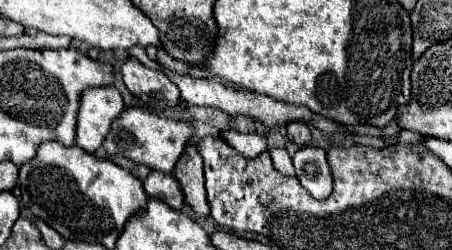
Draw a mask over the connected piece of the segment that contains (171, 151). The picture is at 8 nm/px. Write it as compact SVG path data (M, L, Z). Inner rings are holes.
M125 108L121 112L119 120L115 120L115 124L111 126L111 132L107 134L107 138L103 142L103 148L109 156L119 154L137 164L145 164L153 170L169 174L169 172L173 172L175 162L183 154L183 150L189 144L189 140L193 138L193 134L195 134L195 130L193 130L191 122L169 120L169 118L157 116L143 108Z

